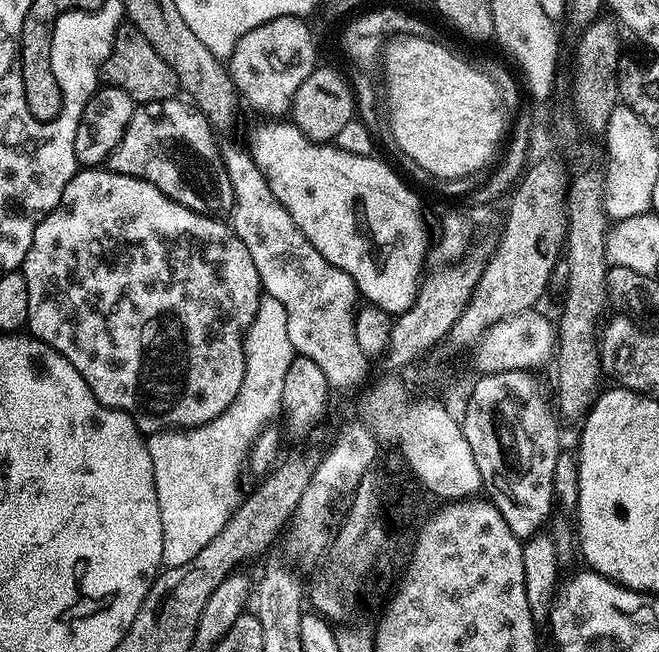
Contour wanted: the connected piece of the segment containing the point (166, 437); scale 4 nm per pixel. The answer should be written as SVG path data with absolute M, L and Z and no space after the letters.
M265 295L258 306L258 314L252 325L244 334L244 377L238 394L222 414L205 424L195 424L192 428L177 427L151 433L147 437L150 450L150 462L154 466L154 482L158 490L158 510L162 514L162 542L165 553L176 555L177 561L183 562L194 558L202 546L206 546L226 526L226 522L240 505L240 475L244 467L250 464L253 448L268 428L268 420L272 420L281 411L282 386L286 383L286 370L290 370L290 362L294 355L289 331L287 330L287 314L278 298Z

